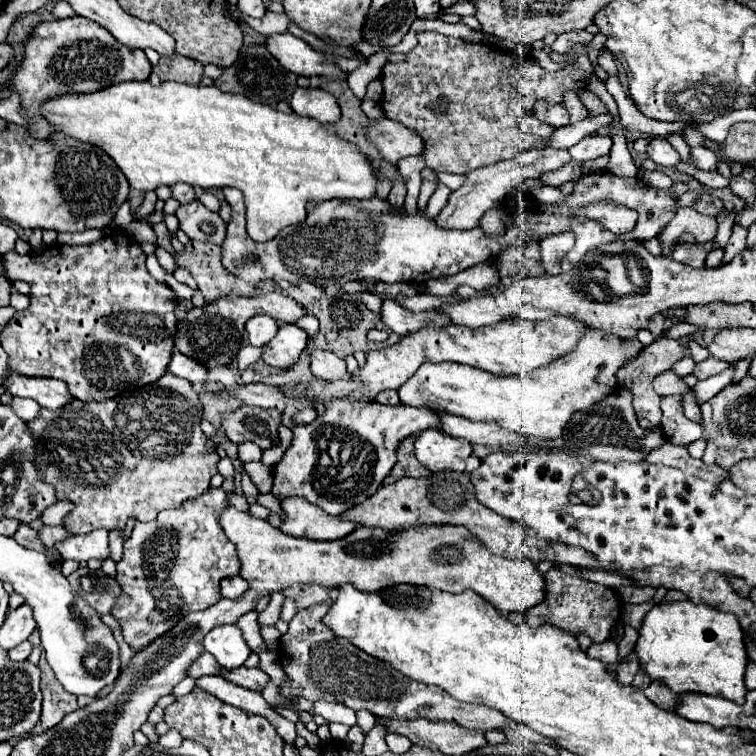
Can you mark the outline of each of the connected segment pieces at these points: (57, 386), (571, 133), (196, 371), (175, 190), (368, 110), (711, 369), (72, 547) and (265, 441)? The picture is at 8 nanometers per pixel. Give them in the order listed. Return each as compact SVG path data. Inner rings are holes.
M8 371L2 385L8 393L16 397L34 399L40 407L52 411L60 409L72 399L72 395L66 389L66 383L50 377L28 377L28 375L18 375L14 371Z
M605 113L595 117L588 116L578 123L557 128L552 136L548 138L547 147L569 149L584 137L608 127L611 121L612 117L610 117L610 114Z
M174 351L172 355L172 361L168 365L168 371L176 377L184 377L188 379L190 383L206 383L208 379L208 371L206 367L202 367L200 363L194 363L194 359L186 359L186 355L182 355L180 351Z
M176 183L174 187L170 187L172 197L178 199L180 203L190 203L194 199L194 187L186 185L186 183Z
M364 99L360 107L362 107L362 111L366 113L366 117L368 117L370 121L378 121L378 119L384 119L384 117L386 117L386 115L384 115L384 111L382 111L382 107L380 107L376 101Z
M708 357L706 361L702 363L696 363L696 369L694 369L694 375L702 381L702 379L708 379L712 375L718 375L722 373L724 369L728 369L730 363L728 361L720 361L720 359L714 359L714 357Z
M98 529L86 535L72 535L56 545L64 559L88 561L88 559L108 559L108 531Z
M242 405L222 417L222 427L234 445L252 441L262 449L268 449L272 447L272 439L278 435L276 427L280 425L280 415L282 413L276 407L262 409Z

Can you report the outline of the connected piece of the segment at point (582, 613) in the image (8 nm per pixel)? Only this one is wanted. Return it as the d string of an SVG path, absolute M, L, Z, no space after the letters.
M558 567L544 573L544 581L546 581L546 597L542 603L534 605L532 609L528 609L524 613L526 625L538 627L542 623L552 623L554 627L558 627L566 633L588 635L592 639L592 643L602 643L610 637L610 629L614 627L616 619L620 617L620 609L622 609L622 603L614 591L610 593L610 589L606 589L602 585L588 583L578 577L566 575Z

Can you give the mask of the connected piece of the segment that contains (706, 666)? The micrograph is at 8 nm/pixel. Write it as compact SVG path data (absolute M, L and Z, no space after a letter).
M690 601L656 603L642 619L634 653L650 681L662 681L674 693L690 691L718 695L738 705L744 703L744 671L748 659L742 629L732 613Z

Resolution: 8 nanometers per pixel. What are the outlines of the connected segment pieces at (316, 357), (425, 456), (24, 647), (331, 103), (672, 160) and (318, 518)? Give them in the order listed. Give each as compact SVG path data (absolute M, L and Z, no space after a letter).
M314 351L312 353L312 363L310 363L310 371L316 379L322 381L348 381L352 375L346 371L346 363L342 359L338 359L334 353L328 351Z
M426 429L416 437L416 459L432 473L466 471L472 445L466 439L450 437L438 429Z
M24 641L24 643L20 643L18 647L10 649L10 651L8 651L8 657L10 657L12 661L26 661L28 655L30 655L30 651L32 651L32 645L30 645L28 641Z
M298 87L292 97L292 109L302 115L316 119L322 125L332 125L340 119L340 107L336 99L324 89L302 89Z
M652 139L646 147L646 155L664 167L674 167L680 161L680 155L676 153L676 149L666 141L666 139Z
M298 497L284 499L282 511L284 519L280 523L280 529L284 529L284 533L292 537L306 537L314 541L336 541L356 529L356 523L332 517L324 513L320 507Z

